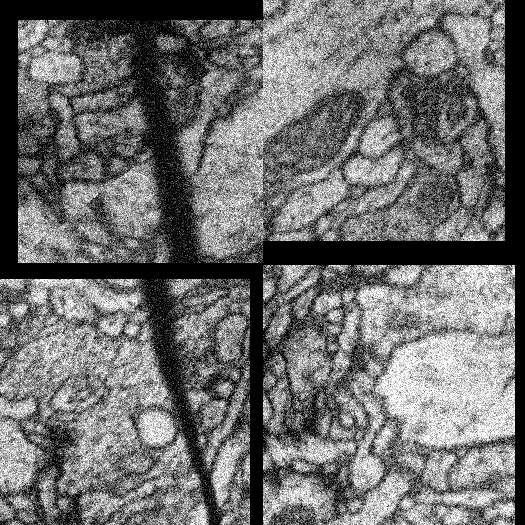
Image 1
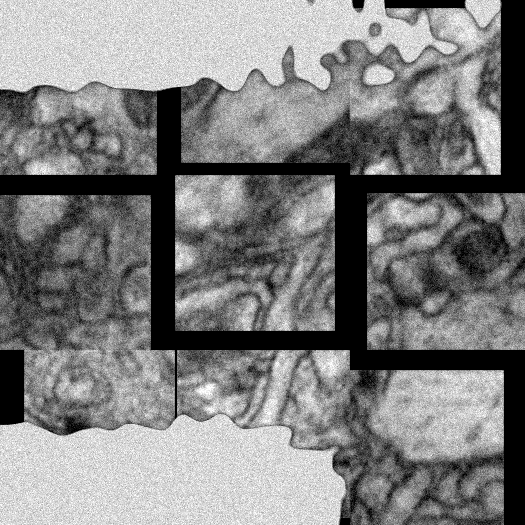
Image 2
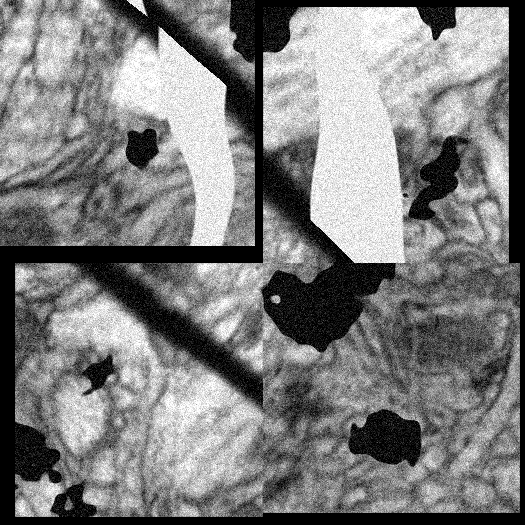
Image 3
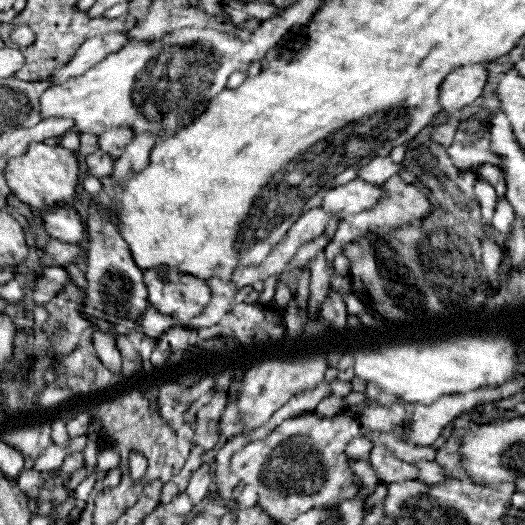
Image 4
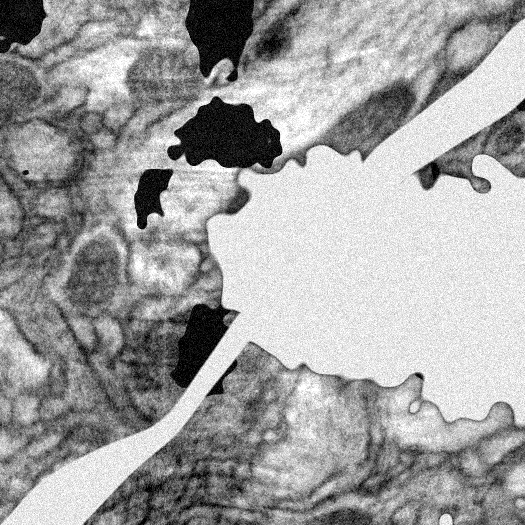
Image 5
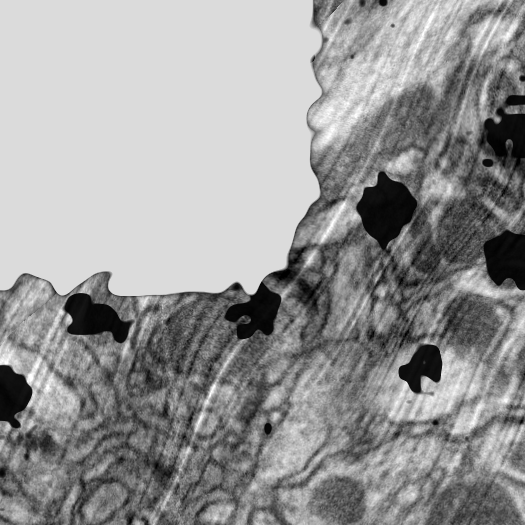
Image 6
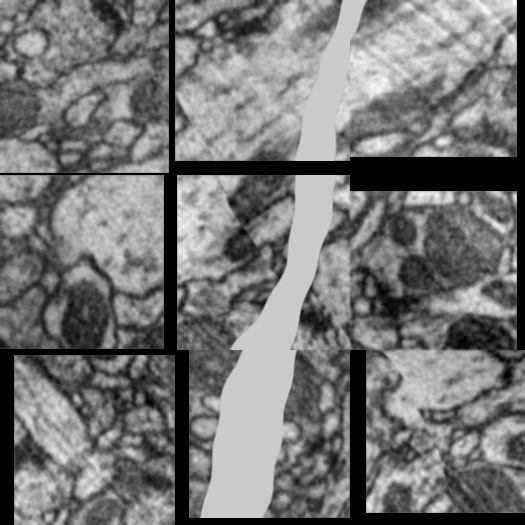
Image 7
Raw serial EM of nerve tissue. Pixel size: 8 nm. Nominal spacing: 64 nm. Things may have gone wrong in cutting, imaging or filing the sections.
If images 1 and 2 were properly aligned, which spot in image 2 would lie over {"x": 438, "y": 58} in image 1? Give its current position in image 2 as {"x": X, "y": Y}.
{"x": 433, "y": 100}

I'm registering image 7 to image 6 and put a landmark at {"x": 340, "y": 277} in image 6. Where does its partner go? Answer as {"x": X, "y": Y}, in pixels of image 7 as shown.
{"x": 322, "y": 277}

